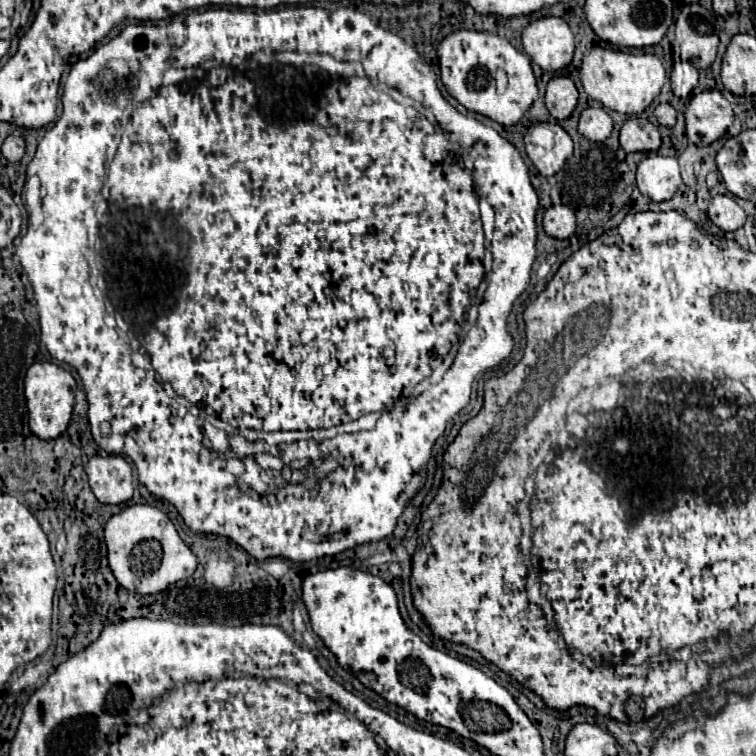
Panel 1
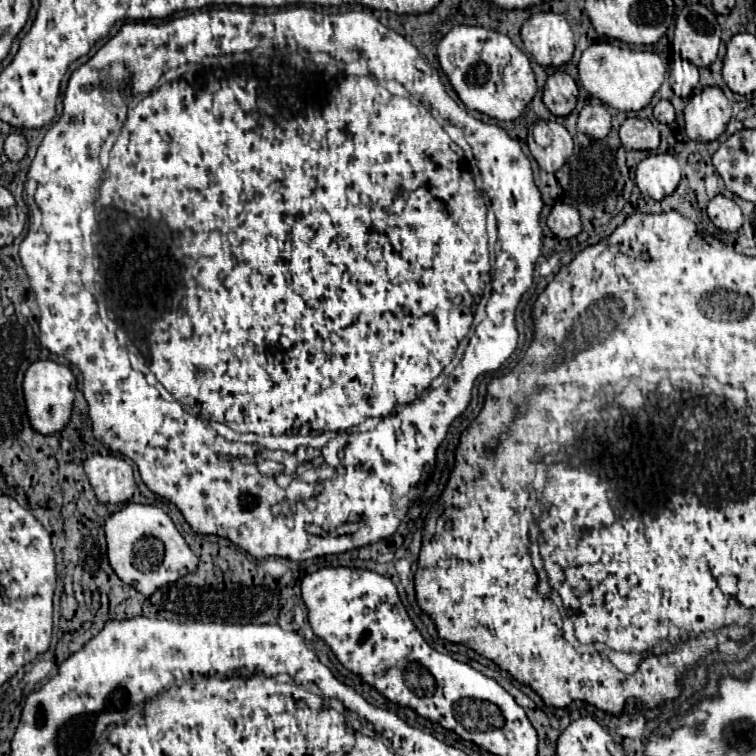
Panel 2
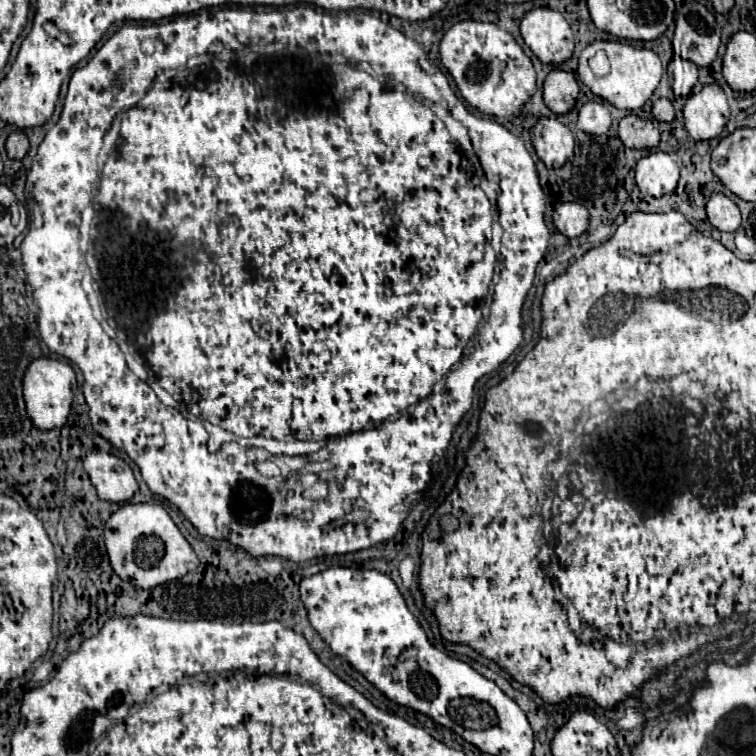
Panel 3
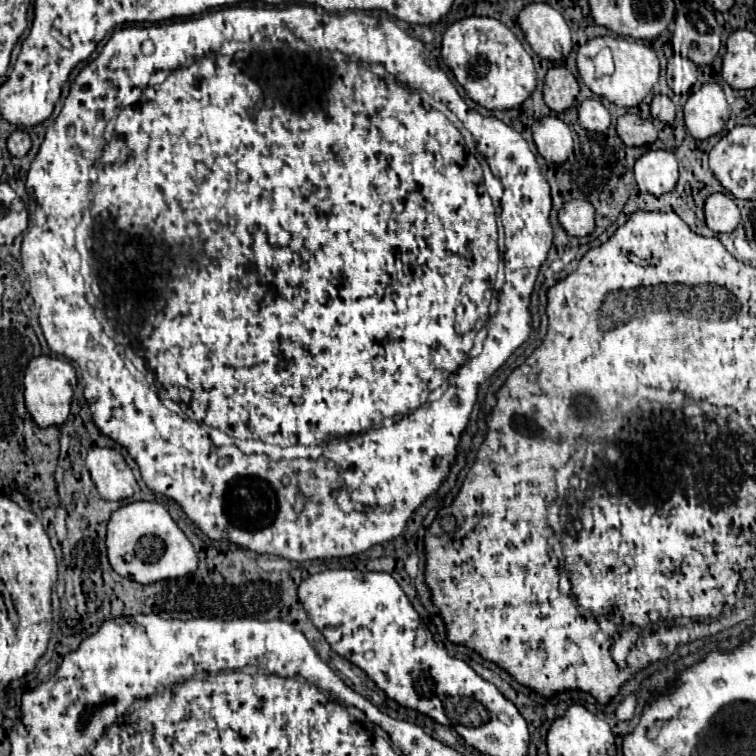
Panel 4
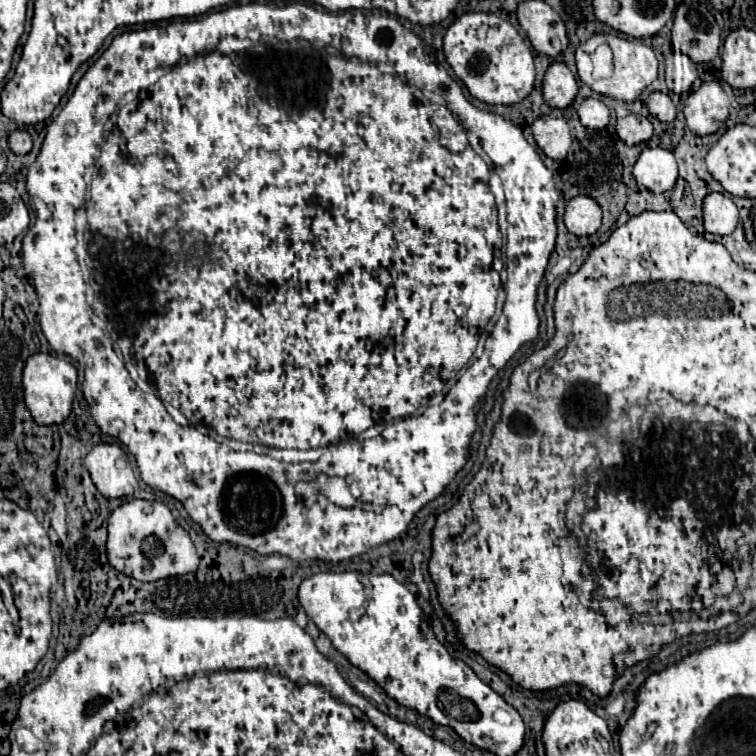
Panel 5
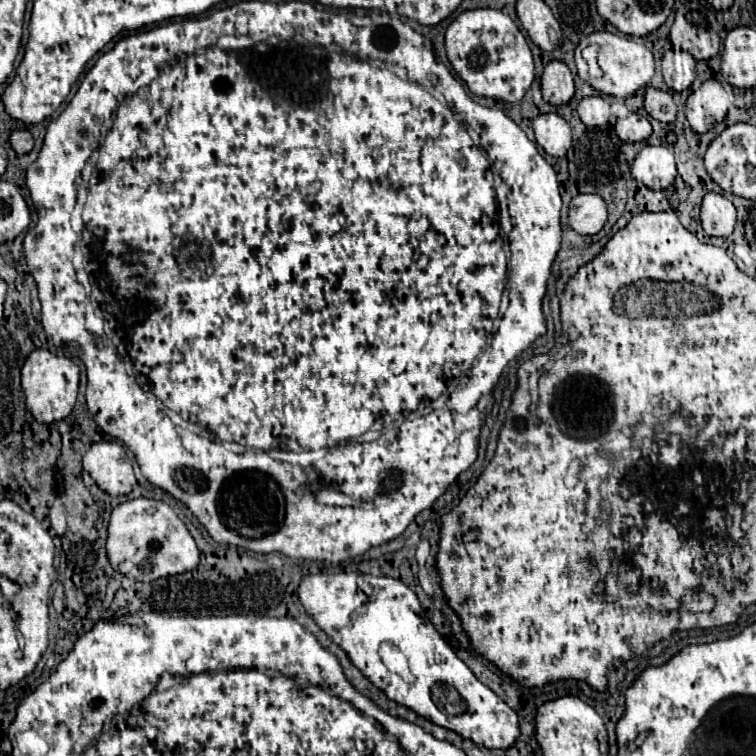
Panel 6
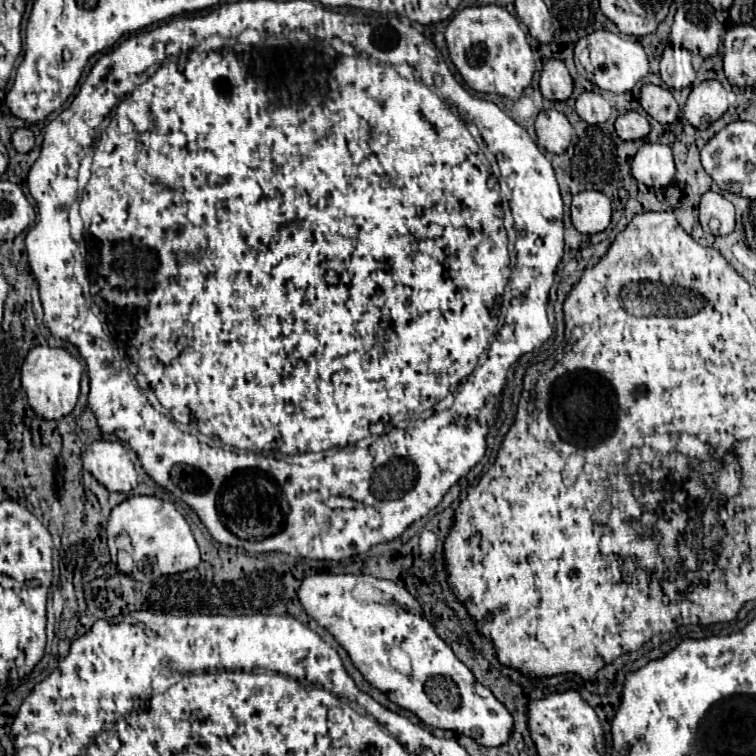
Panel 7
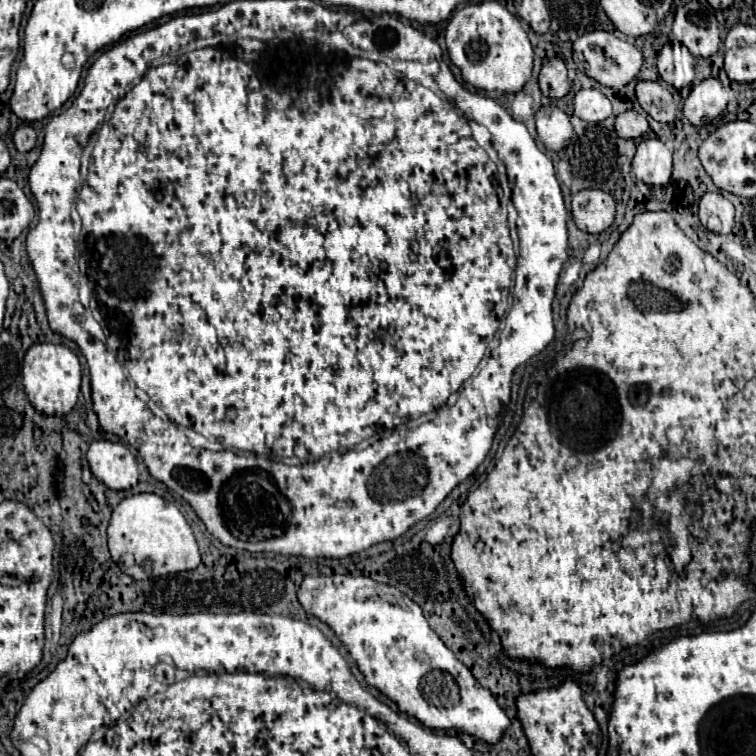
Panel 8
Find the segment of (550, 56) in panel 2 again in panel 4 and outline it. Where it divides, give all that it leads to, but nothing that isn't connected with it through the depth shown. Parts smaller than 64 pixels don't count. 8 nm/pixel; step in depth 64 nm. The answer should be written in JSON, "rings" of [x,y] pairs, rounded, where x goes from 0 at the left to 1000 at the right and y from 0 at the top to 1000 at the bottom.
{"rings":[[[701,5],[688,21],[685,32],[701,63],[720,79],[741,82],[757,66],[754,37],[743,19],[725,5]]]}

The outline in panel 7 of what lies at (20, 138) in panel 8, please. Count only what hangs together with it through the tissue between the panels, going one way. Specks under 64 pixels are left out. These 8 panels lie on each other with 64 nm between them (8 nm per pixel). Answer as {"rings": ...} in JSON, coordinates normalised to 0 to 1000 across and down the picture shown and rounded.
{"rings":[[[24,169],[19,177],[16,177],[16,193],[21,196],[21,201],[26,204],[34,204],[45,196],[45,177],[42,172],[37,169]]]}

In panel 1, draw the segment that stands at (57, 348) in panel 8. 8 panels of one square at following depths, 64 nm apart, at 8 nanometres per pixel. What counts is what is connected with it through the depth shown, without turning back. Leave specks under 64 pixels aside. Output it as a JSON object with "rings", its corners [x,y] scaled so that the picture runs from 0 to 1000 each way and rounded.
{"rings":[[[48,479],[37,487],[32,521],[37,537],[37,561],[45,577],[50,577],[53,582],[74,582],[90,566],[98,537],[98,513],[101,503],[93,497],[93,492],[69,479]]]}

